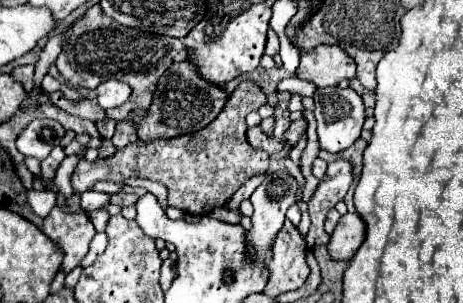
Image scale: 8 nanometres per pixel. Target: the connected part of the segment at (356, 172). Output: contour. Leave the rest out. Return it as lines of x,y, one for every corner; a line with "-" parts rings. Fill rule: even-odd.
363,139
355,141
347,151
339,153
339,159
347,159
353,163
353,181
359,181
361,175
361,165
363,165
363,151
365,151
367,143

